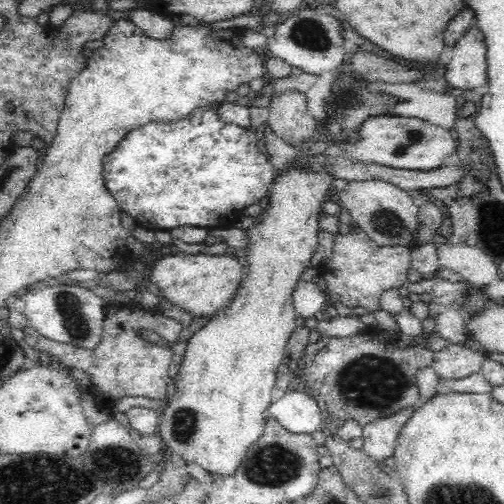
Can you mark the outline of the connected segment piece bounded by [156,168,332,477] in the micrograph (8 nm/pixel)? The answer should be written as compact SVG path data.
M286 168L282 176L269 186L268 208L258 217L250 234L248 250L248 270L250 276L242 280L235 292L232 304L221 309L210 322L198 329L190 338L176 376L175 392L171 401L159 411L157 433L162 438L163 459L175 454L186 464L197 464L207 474L217 477L231 477L236 471L247 450L263 434L265 420L262 413L269 410L270 394L277 381L277 370L285 362L285 353L290 338L294 335L297 314L292 304L292 290L300 280L300 274L316 248L318 234L318 212L320 204L328 200L328 190L332 184L330 173L296 172Z

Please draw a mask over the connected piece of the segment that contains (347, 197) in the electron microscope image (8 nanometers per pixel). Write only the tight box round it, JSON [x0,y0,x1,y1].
[340,179,419,247]

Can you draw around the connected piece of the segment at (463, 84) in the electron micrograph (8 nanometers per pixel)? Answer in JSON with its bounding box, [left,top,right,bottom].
[444,26,487,90]

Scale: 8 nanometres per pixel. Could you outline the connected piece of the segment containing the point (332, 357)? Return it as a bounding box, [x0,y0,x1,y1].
[303,331,435,426]

